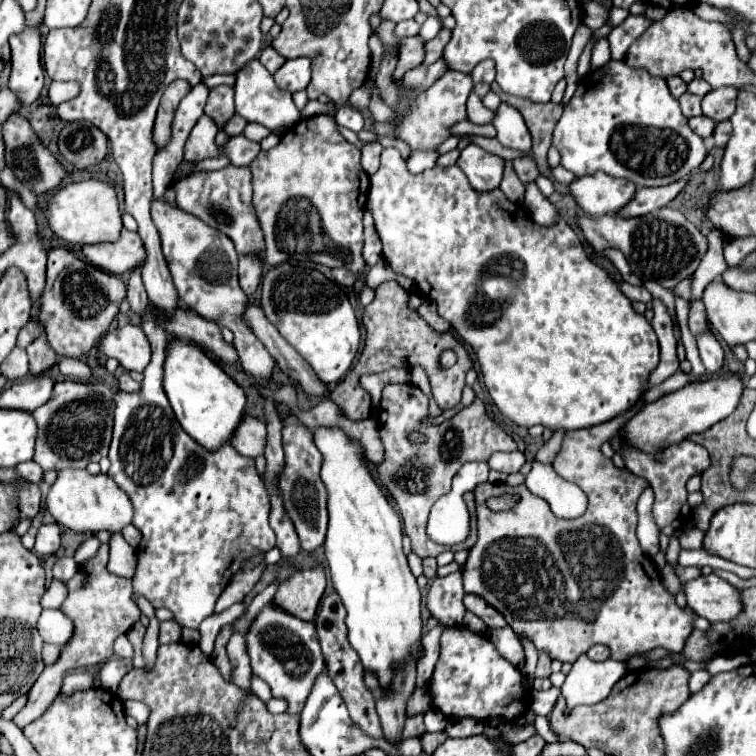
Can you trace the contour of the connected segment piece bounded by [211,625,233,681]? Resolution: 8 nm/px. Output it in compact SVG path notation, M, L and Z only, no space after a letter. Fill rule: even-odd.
M225 625L216 638L215 647L211 655L213 663L227 681L231 681L231 675L233 675L233 667L231 667L231 663L229 663L225 646L229 637L231 637L231 625Z

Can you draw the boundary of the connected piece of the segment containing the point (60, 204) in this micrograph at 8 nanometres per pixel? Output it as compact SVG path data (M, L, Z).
M87 179L79 183L69 183L61 191L53 193L45 217L61 239L73 245L93 245L93 243L115 243L121 235L123 221L117 201L117 191L111 183L99 179Z

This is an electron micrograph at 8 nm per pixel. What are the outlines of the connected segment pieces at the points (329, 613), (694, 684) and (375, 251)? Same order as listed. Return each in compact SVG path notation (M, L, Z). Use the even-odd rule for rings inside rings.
M329 593L321 601L317 617L315 617L315 627L317 627L319 643L321 643L321 649L323 649L323 657L325 657L327 669L331 671L331 679L335 679L335 685L339 687L339 691L341 691L345 703L347 703L351 719L359 727L363 727L363 731L371 733L371 737L383 737L381 727L379 727L379 717L375 713L375 699L363 683L363 665L359 663L359 655L355 653L355 649L349 645L349 639L347 639L345 615L347 615L347 611L345 611L345 607L341 603L341 597L337 593Z
M703 669L691 673L691 677L689 677L689 689L691 689L691 693L699 691L699 687L703 687L703 683L707 683L707 679L711 679L711 675L707 671L703 671Z
M365 211L363 215L363 227L365 227L365 247L363 247L363 257L369 267L373 267L377 261L381 261L381 243L377 237L377 231L373 227L373 215L371 211Z

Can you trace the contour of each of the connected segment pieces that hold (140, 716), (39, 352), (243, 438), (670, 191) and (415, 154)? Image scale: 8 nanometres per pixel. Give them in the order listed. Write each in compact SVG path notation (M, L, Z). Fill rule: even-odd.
M125 701L123 707L125 707L125 713L127 713L127 715L131 715L131 717L137 719L139 727L147 725L147 719L149 719L149 707L147 707L145 703L141 703L141 701Z
M45 333L39 335L33 343L29 343L27 355L29 355L29 371L31 371L33 375L43 373L45 369L49 369L51 365L55 365L55 361L57 361L57 355L55 355L55 351L49 347Z
M245 415L243 423L239 427L239 431L235 431L235 439L231 441L231 445L243 455L243 457L259 457L265 451L267 445L267 431L265 431L265 423Z
M685 177L685 179L679 179L679 181L675 181L675 183L667 185L667 187L655 187L655 189L651 189L651 187L647 189L645 187L645 189L639 189L635 199L623 211L619 211L617 215L641 217L641 215L647 215L647 213L651 213L655 209L661 209L661 207L665 207L669 201L673 201L683 191L687 181L689 179Z
M411 151L409 159L407 159L407 169L409 169L409 173L417 175L417 173L421 173L423 169L433 167L437 157L439 157L439 155L437 155L435 151Z

